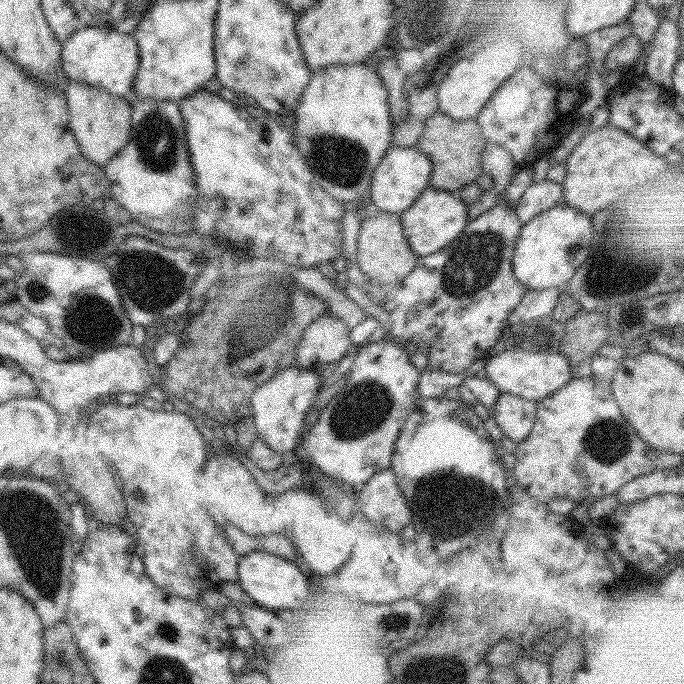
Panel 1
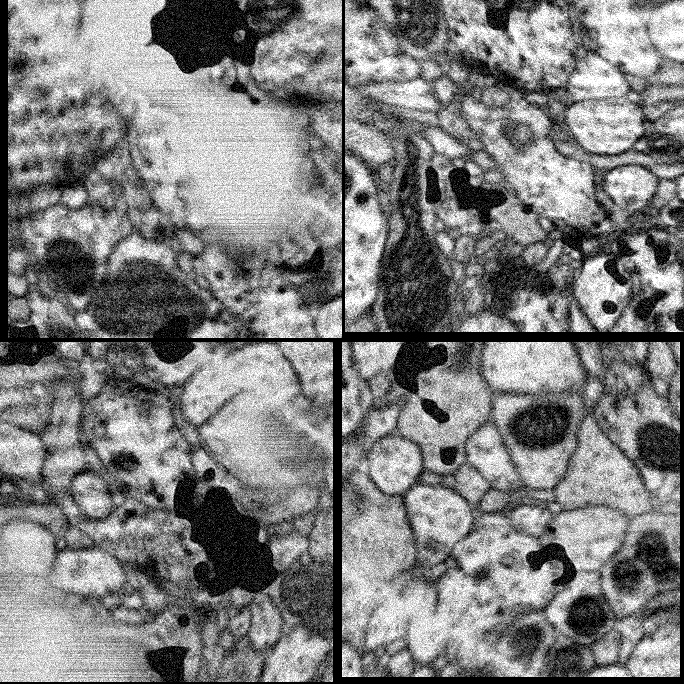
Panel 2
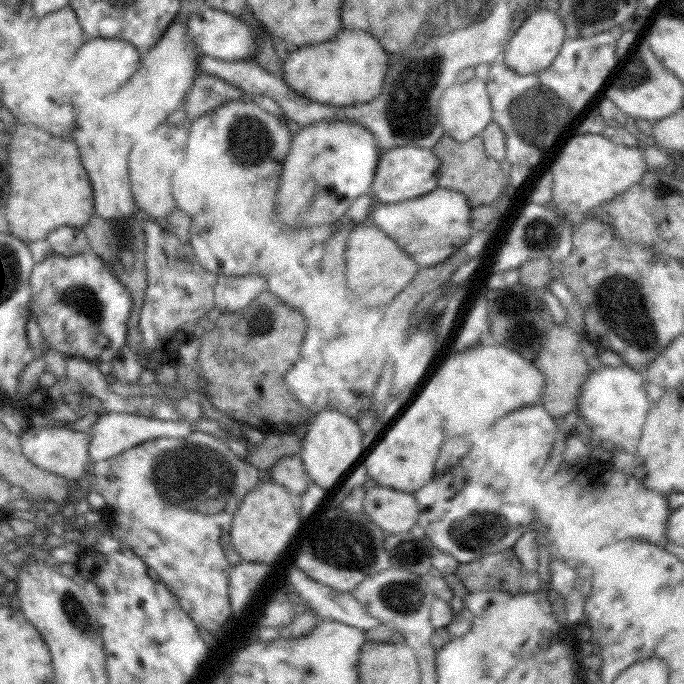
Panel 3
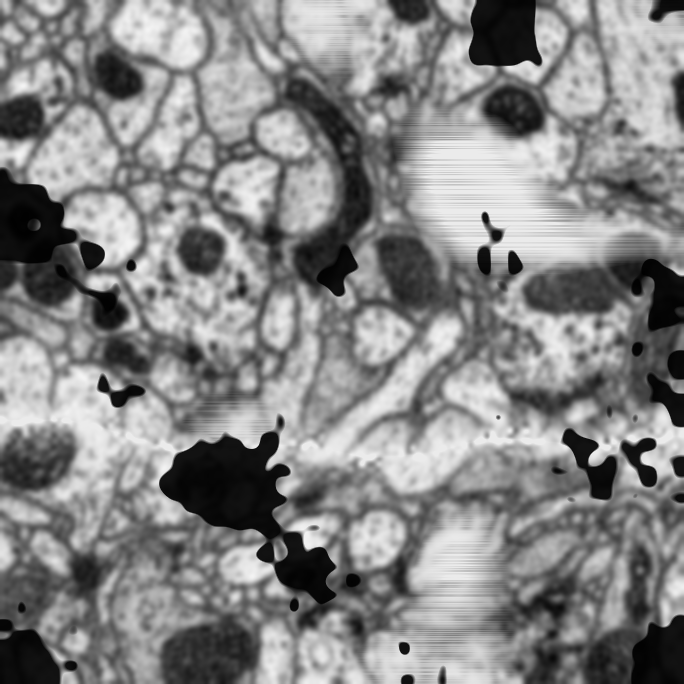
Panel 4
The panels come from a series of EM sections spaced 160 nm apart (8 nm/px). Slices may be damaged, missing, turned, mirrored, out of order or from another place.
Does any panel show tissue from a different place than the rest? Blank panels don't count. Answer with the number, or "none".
none

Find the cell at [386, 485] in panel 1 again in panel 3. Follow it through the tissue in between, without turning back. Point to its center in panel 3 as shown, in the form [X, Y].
[393, 510]

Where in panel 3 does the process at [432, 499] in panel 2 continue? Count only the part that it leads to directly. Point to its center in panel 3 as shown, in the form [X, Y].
[434, 225]

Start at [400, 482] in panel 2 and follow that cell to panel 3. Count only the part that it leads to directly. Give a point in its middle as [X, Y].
[408, 172]

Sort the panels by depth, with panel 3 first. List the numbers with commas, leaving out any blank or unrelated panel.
3, 1, 4, 2

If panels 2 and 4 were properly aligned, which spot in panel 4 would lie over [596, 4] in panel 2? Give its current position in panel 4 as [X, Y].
[460, 295]

